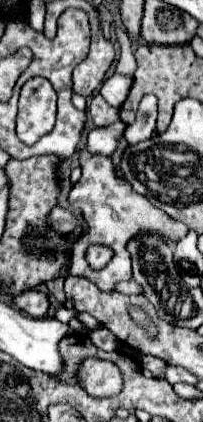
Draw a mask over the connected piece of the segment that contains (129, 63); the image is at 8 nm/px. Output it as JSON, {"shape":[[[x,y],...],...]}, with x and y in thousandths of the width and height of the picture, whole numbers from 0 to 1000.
{"shape":[[[571,64],[567,71],[576,100],[596,107],[596,130],[586,130],[586,145],[576,145],[567,168],[576,168],[586,178],[635,178],[635,182],[655,182],[675,154],[665,154],[665,135],[655,135],[655,121],[645,121],[645,97],[635,97],[635,88],[626,88],[616,73],[596,73],[586,64]]]}

